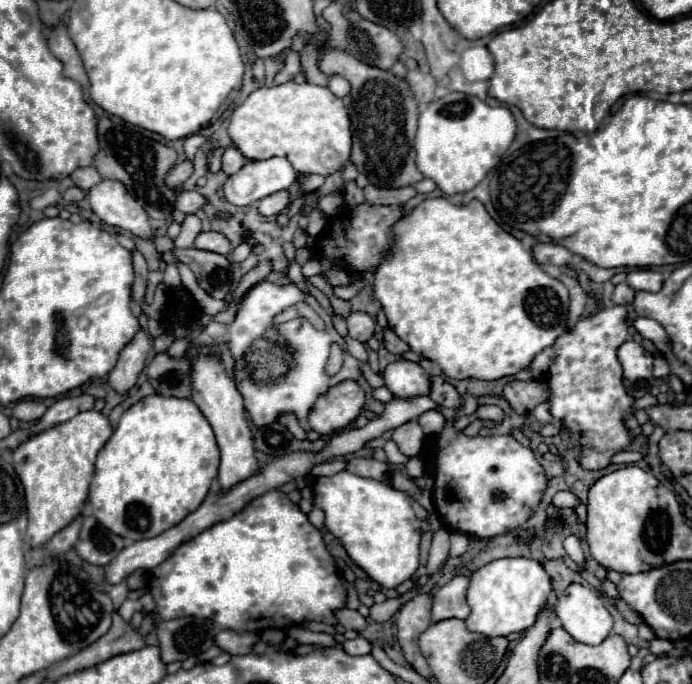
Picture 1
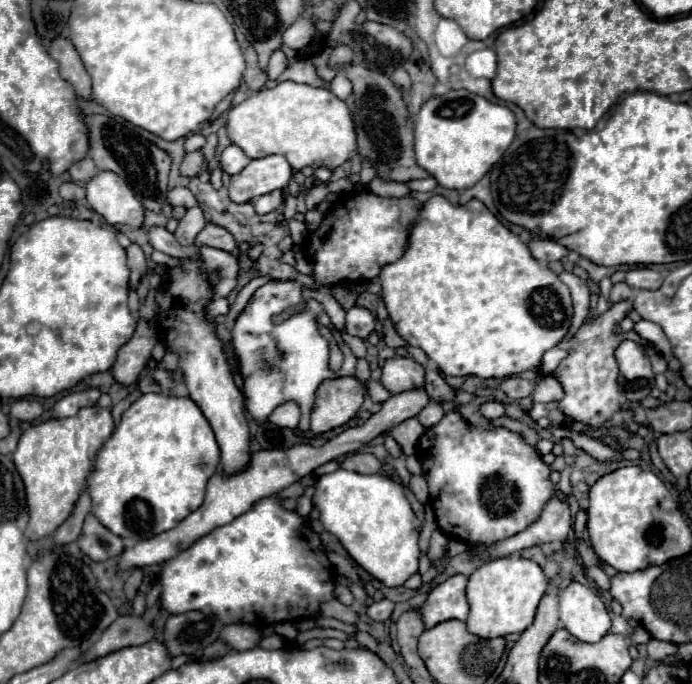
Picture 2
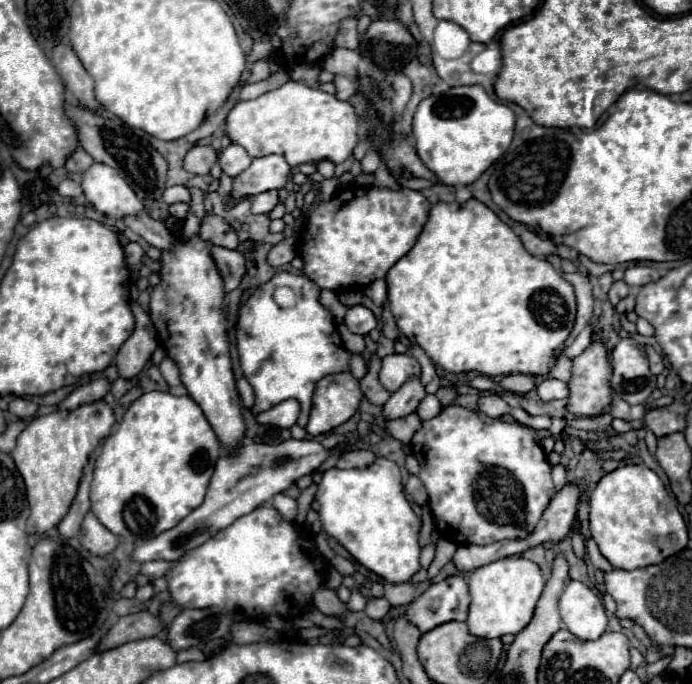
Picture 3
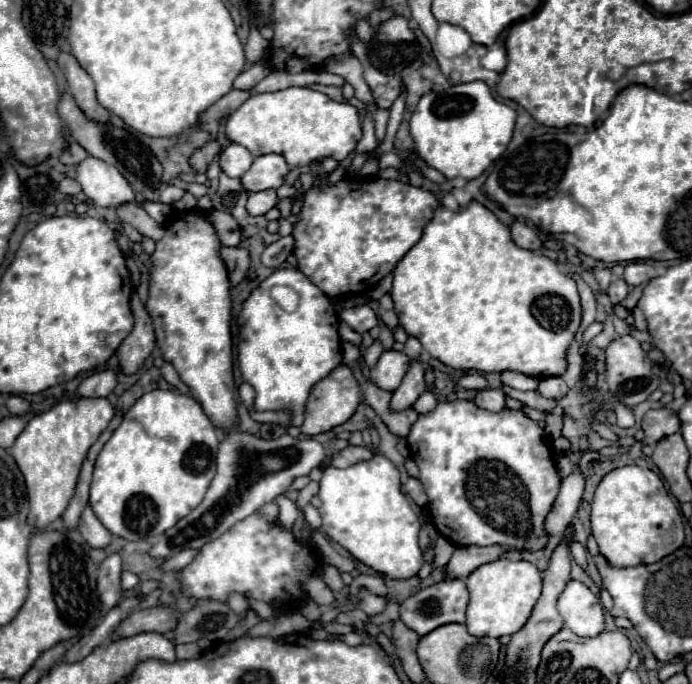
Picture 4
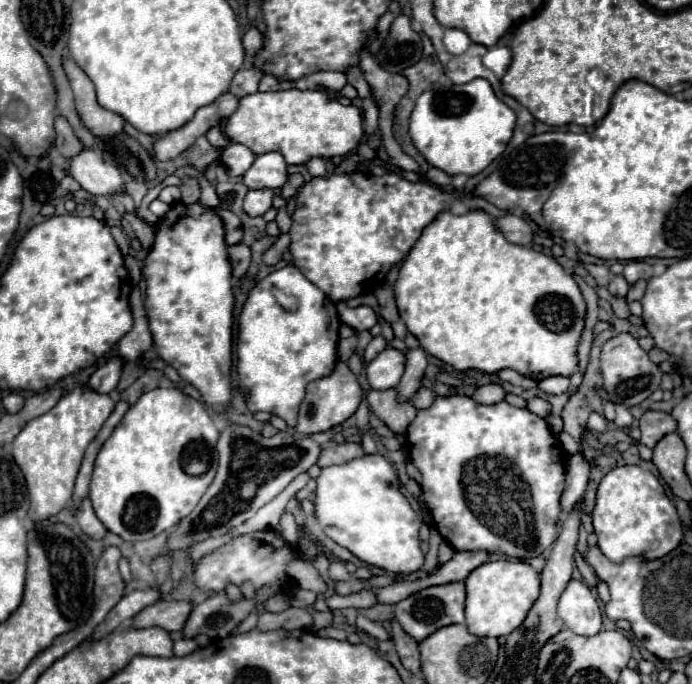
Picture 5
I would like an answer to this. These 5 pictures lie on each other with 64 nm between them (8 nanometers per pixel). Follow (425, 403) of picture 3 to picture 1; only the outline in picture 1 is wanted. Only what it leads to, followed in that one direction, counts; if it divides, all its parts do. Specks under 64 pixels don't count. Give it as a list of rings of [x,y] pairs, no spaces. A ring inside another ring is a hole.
[[[428,410],[428,412],[424,412],[424,414],[418,418],[418,424],[422,426],[424,434],[430,436],[430,434],[438,434],[438,432],[444,428],[446,418],[442,416],[440,410]]]

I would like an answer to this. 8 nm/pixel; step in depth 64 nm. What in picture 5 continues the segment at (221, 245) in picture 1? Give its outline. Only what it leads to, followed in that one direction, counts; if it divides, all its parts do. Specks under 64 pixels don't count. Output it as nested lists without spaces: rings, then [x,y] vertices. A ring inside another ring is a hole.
[[[220,210],[220,216],[224,218],[224,226],[226,226],[226,244],[238,244],[242,240],[242,224],[240,218],[230,212],[230,210]]]

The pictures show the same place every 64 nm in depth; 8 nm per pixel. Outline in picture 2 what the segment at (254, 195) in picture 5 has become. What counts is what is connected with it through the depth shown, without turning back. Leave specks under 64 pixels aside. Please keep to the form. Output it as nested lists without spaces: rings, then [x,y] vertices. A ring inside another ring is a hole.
[[[276,190],[276,192],[270,192],[270,194],[258,196],[252,204],[254,204],[256,214],[274,212],[274,210],[278,210],[278,208],[284,204],[284,192],[282,192],[282,190]]]

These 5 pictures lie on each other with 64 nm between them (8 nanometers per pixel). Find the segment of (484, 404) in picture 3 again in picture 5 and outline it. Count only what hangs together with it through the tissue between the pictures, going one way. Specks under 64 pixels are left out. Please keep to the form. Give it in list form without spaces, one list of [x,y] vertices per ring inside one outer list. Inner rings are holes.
[[[492,382],[492,384],[484,384],[484,386],[478,386],[476,392],[474,392],[474,400],[480,402],[480,404],[496,404],[500,400],[504,400],[506,396],[506,390],[500,382]]]

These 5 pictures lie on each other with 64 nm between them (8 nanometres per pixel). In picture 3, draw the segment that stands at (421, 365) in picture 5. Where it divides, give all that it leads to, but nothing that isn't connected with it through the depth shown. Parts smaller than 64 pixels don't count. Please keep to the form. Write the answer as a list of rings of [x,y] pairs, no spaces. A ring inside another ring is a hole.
[[[410,376],[402,386],[400,390],[396,390],[390,400],[384,404],[382,408],[382,416],[386,420],[392,420],[392,418],[402,418],[402,416],[408,416],[412,412],[416,412],[416,406],[420,404],[420,400],[426,396],[424,392],[424,386],[420,384],[420,376]]]

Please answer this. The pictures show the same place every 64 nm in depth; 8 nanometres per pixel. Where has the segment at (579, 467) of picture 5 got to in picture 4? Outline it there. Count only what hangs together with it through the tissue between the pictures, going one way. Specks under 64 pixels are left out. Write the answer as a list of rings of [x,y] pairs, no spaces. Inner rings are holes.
[[[574,470],[562,480],[562,488],[556,498],[556,504],[546,518],[544,528],[550,536],[562,536],[566,532],[568,524],[576,514],[582,494],[584,494],[584,474],[580,470]]]

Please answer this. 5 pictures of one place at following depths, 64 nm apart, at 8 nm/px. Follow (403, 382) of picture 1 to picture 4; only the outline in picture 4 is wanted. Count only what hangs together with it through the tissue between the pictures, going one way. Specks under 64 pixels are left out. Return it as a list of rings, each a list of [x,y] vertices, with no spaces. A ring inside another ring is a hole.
[[[384,350],[382,356],[378,358],[376,366],[370,370],[370,380],[378,388],[394,392],[400,386],[400,380],[404,378],[408,364],[410,364],[410,358],[404,352]]]

